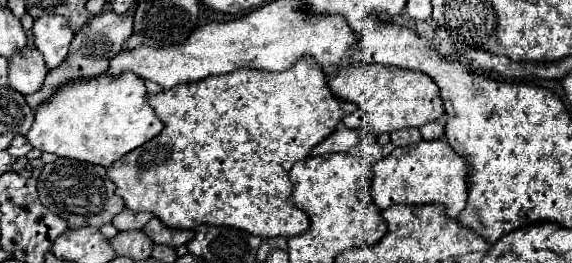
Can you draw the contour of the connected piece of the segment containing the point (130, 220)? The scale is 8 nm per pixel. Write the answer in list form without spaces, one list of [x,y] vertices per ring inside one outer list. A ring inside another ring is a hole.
[[[124,209],[114,217],[114,225],[118,231],[130,231],[130,229],[142,229],[150,221],[152,213],[136,213],[132,209]]]

